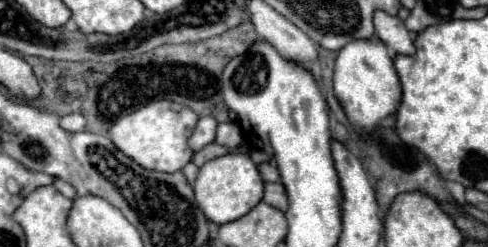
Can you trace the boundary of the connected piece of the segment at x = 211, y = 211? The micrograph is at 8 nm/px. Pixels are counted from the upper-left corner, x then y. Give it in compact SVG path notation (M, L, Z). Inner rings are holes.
M227 153L219 159L211 159L211 163L205 163L199 169L199 175L193 183L199 209L205 213L209 221L217 225L223 225L247 215L247 211L251 211L251 207L255 207L263 199L263 187L265 183L259 175L257 165L245 153Z

